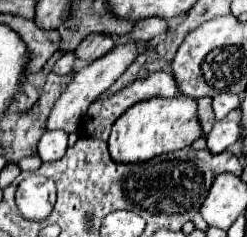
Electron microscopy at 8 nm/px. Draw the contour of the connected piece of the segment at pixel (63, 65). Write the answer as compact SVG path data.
M66 53L60 61L56 61L56 65L52 67L52 71L54 73L60 73L60 75L64 75L64 73L68 73L68 71L72 71L72 67L74 67L74 61L76 61L76 55L74 53Z

